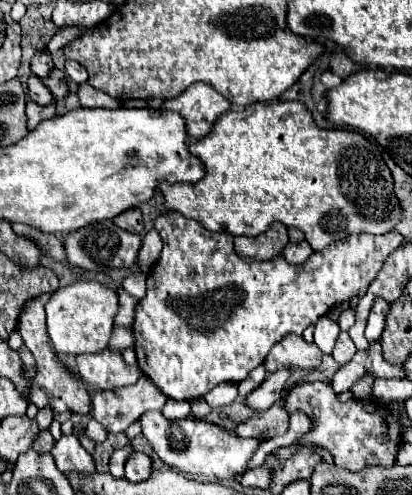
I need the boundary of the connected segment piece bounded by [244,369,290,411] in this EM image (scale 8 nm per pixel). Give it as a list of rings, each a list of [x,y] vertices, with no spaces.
[[[278,369],[278,371],[270,373],[258,389],[254,389],[250,395],[246,395],[244,405],[248,405],[252,411],[266,411],[280,399],[288,377],[290,377],[290,369]]]

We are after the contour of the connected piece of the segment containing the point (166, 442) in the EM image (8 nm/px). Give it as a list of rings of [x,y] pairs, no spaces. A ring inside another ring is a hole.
[[[162,411],[142,413],[140,425],[142,425],[142,435],[150,441],[150,445],[166,465],[178,467],[180,471],[186,473],[200,473],[220,479],[234,479],[236,475],[244,473],[246,463],[262,443],[262,439],[242,439],[204,419],[194,419],[194,417],[166,419]]]

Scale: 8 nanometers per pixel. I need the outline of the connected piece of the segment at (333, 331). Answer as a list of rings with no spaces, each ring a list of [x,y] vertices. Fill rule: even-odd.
[[[322,317],[322,319],[318,319],[316,329],[314,329],[314,343],[316,343],[324,353],[332,353],[338,333],[340,333],[338,323],[332,321],[332,319],[328,319],[328,317]]]

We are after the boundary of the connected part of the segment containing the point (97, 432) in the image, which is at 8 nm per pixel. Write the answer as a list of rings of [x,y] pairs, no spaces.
[[[90,419],[88,427],[86,427],[86,435],[88,435],[90,439],[94,439],[96,443],[102,443],[102,441],[108,437],[108,431],[106,431],[96,419]]]

